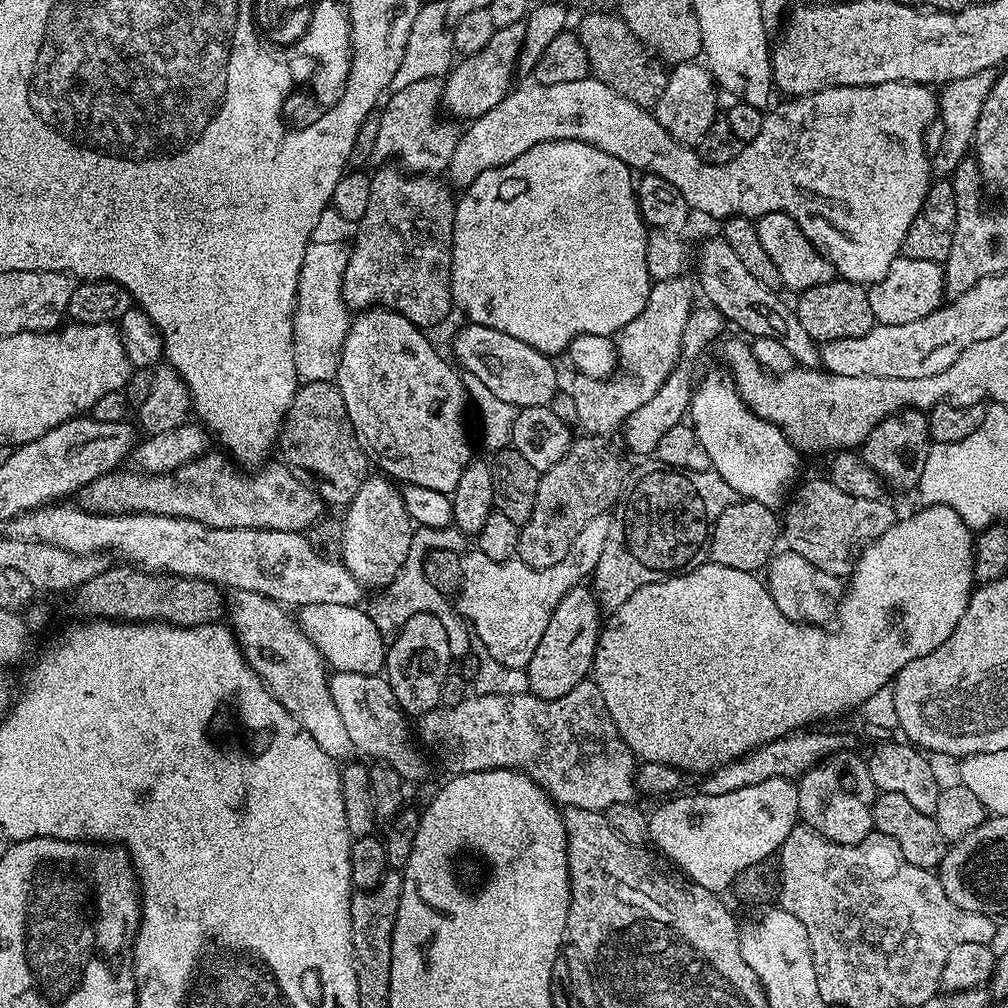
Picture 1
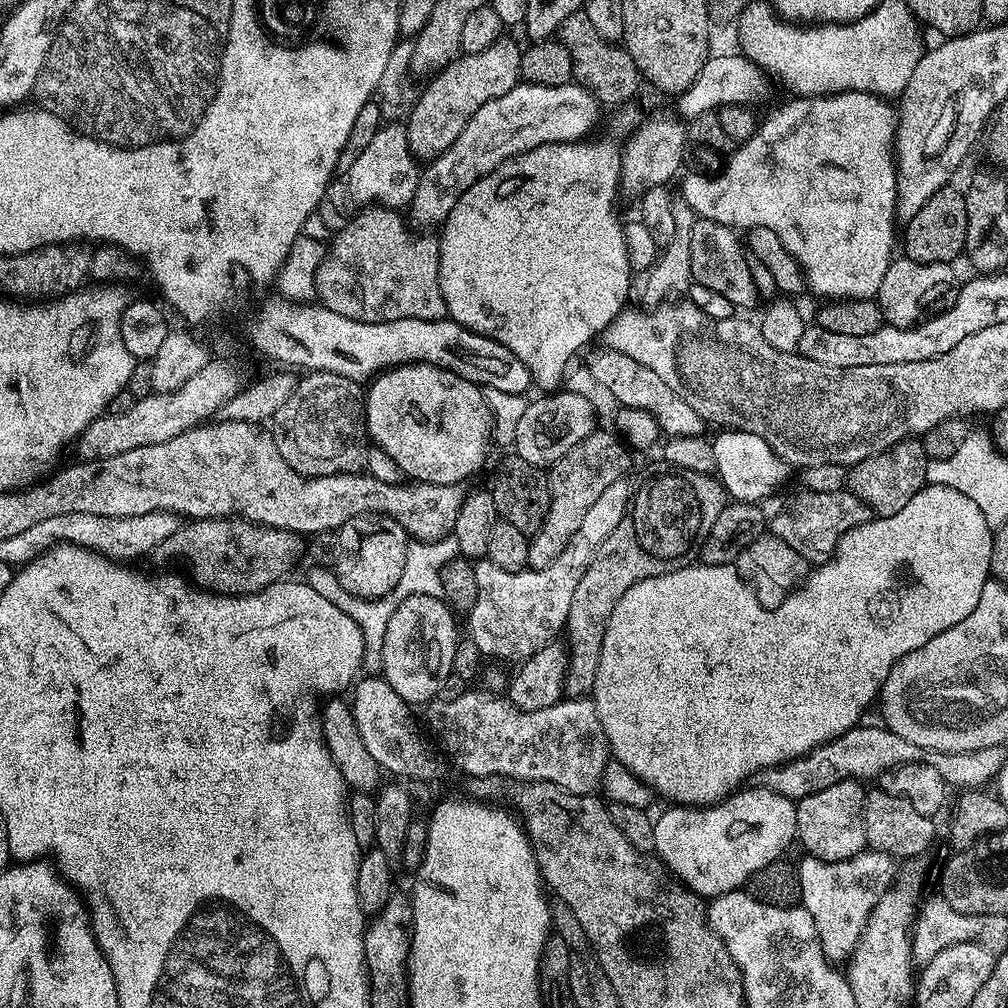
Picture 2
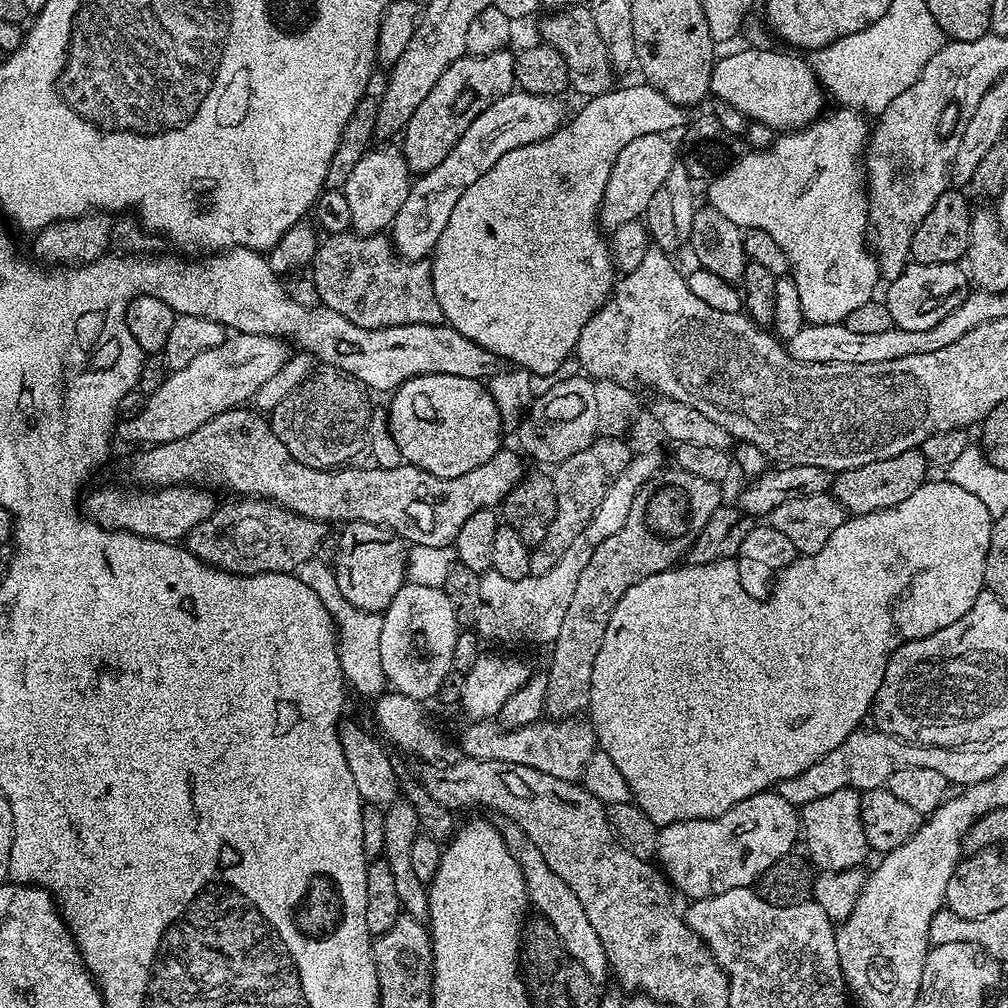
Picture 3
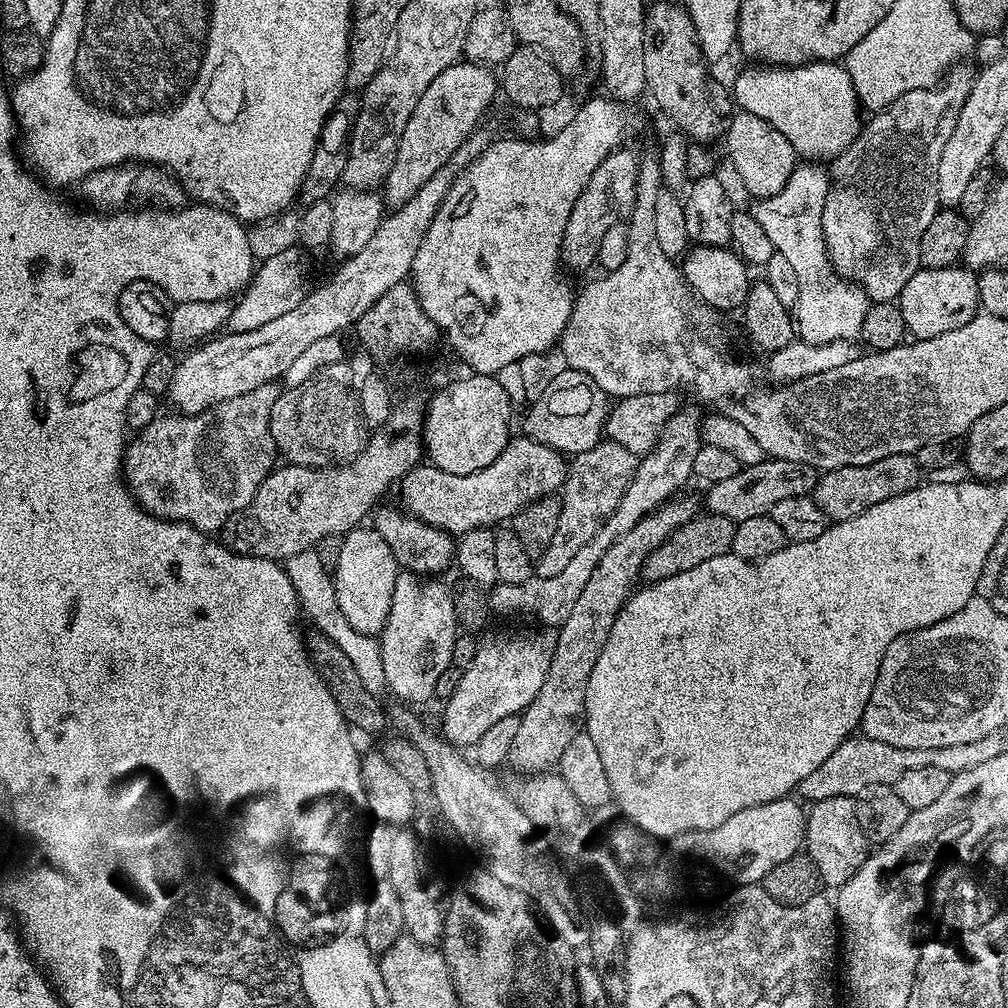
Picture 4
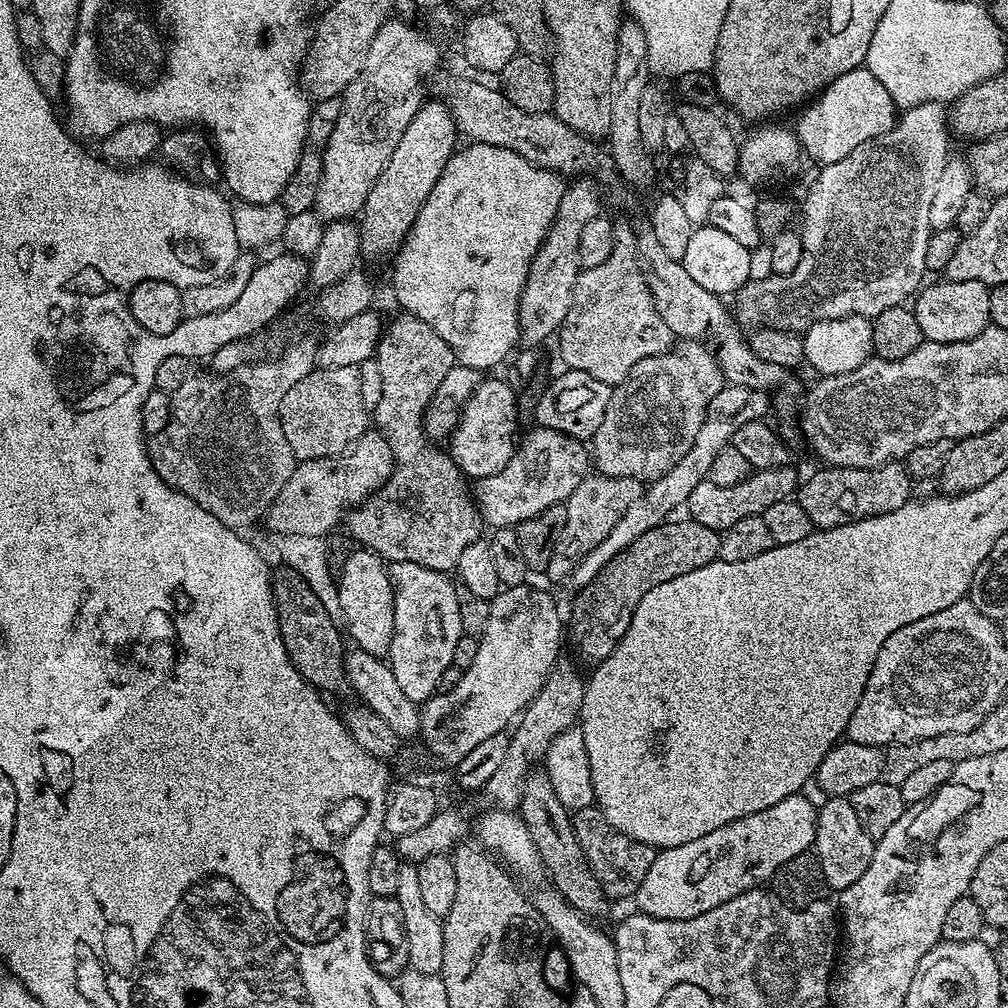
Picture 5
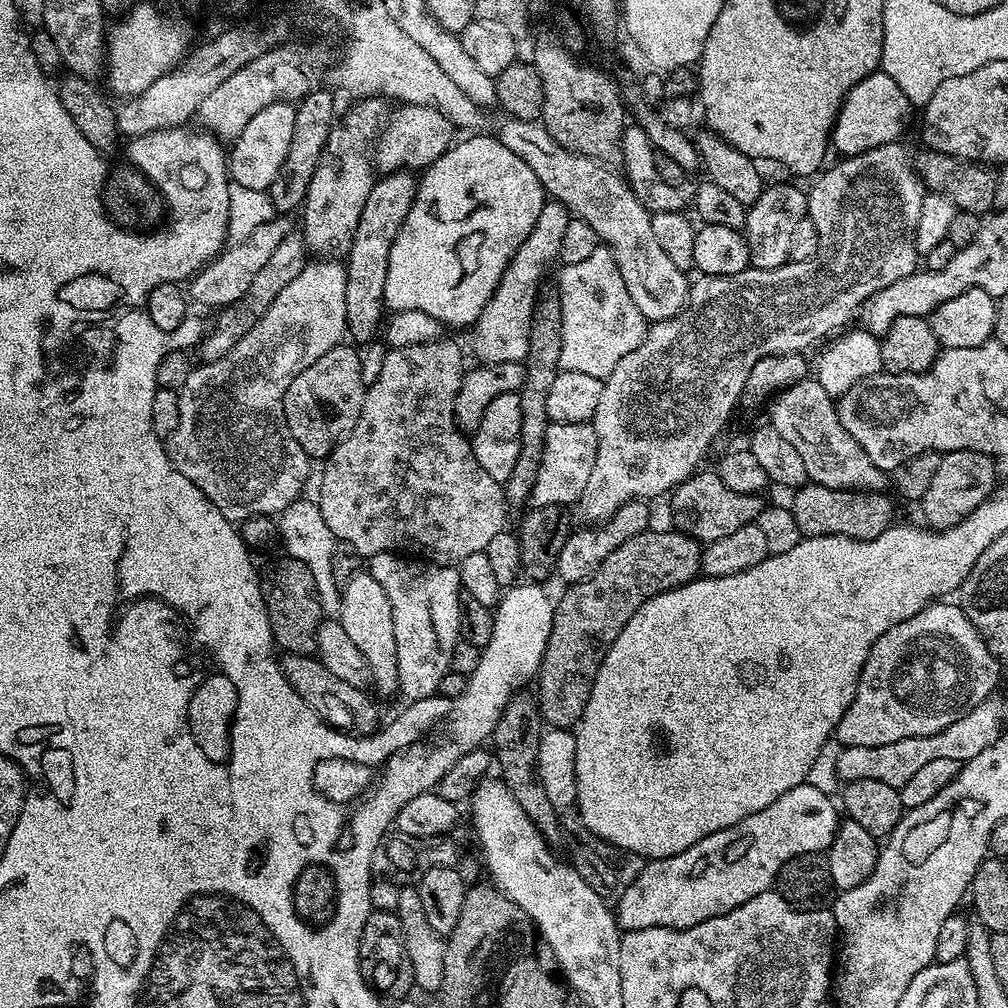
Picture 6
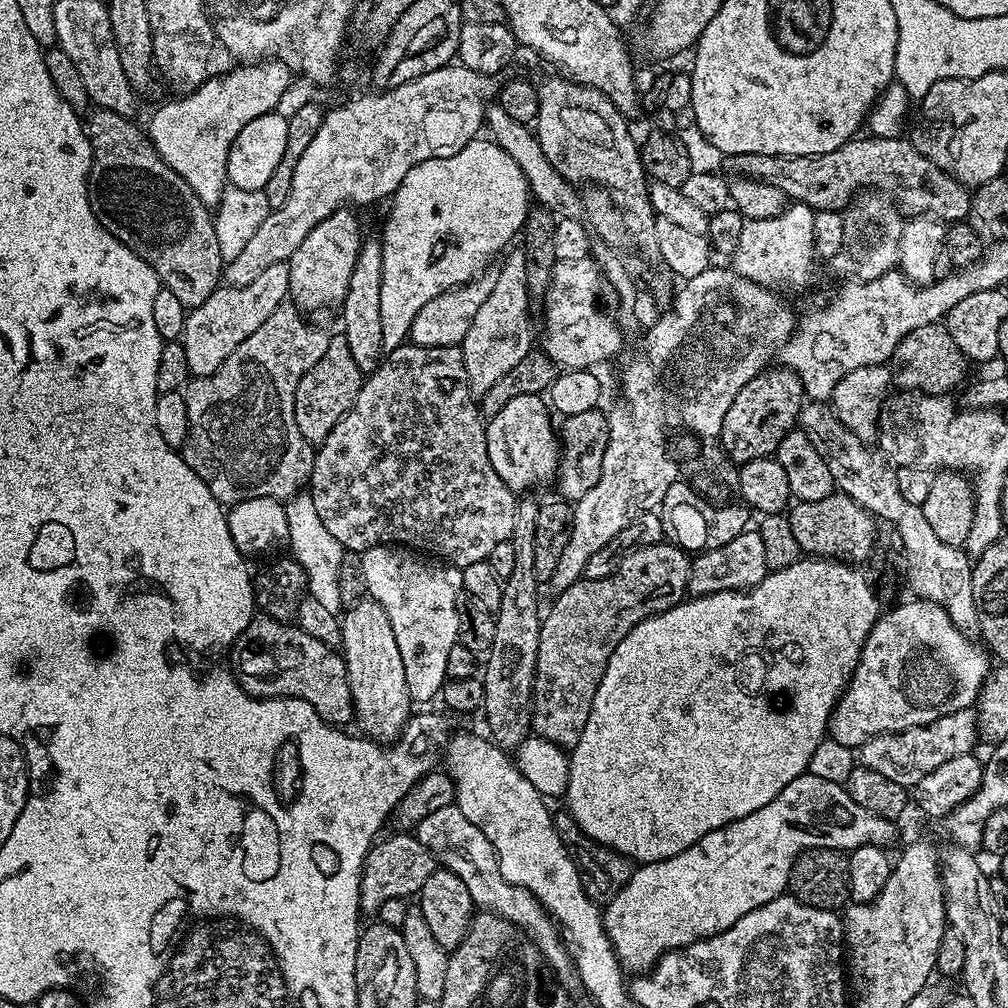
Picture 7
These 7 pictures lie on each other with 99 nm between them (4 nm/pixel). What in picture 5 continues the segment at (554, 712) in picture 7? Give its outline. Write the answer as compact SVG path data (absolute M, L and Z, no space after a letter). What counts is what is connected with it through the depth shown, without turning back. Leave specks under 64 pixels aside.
M691 518L683 519L673 519L671 522L658 525L654 530L646 530L646 534L639 536L625 552L618 553L586 587L575 593L576 601L572 604L572 624L570 620L570 644L572 640L577 661L585 660L588 666L601 664L614 650L614 646L618 646L622 634L626 634L638 602L642 602L642 598L646 598L646 594L650 594L654 586L662 582L670 582L670 578L678 578L678 574L690 574L690 570L698 570L718 559L721 533L710 530L710 526L702 526L702 522L694 522Z

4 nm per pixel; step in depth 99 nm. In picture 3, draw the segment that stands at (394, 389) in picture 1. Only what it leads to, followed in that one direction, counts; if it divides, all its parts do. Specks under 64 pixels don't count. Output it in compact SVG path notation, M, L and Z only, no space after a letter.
M426 374L410 378L391 393L390 399L392 401L386 404L388 429L398 446L401 461L434 474L434 478L462 478L462 474L482 466L482 462L490 462L490 458L501 451L500 408L487 383L458 378L458 374Z

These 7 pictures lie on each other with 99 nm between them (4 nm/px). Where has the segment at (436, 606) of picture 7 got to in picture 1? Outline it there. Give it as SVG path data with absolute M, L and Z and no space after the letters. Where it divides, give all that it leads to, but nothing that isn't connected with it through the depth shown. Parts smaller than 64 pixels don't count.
M429 612L414 614L401 624L386 648L386 679L394 690L394 698L409 717L423 717L439 705L442 682L448 677L453 664L454 657L444 624Z

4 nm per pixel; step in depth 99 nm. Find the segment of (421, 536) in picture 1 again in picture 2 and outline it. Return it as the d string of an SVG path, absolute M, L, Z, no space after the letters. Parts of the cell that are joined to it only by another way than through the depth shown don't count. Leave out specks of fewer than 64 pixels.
M450 534L437 540L412 540L406 550L406 566L402 569L402 578L398 578L398 586L394 590L390 590L390 594L380 596L377 600L367 600L350 594L341 586L335 571L332 570L318 574L320 576L313 578L312 585L318 590L318 594L322 594L322 598L334 602L334 606L338 606L338 610L342 610L342 614L350 614L350 618L354 618L354 622L358 622L358 626L364 634L364 668L367 671L372 671L369 673L376 674L384 666L382 642L386 642L386 626L390 623L390 614L394 614L394 610L398 610L398 606L411 596L429 596L444 600L440 572L448 563L459 556L458 538L454 538Z

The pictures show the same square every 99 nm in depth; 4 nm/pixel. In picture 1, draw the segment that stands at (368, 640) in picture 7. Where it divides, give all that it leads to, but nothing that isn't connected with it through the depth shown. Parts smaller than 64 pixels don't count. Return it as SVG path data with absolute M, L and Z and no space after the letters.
M383 474L369 475L343 512L340 560L365 589L383 589L402 570L410 554L414 531L412 519L409 518L404 499L400 496L400 488Z

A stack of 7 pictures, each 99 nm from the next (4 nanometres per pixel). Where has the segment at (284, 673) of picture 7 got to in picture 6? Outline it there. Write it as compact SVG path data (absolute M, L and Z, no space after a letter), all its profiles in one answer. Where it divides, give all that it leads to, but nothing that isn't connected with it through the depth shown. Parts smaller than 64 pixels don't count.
M288 654L283 657L282 667L290 686L298 690L301 698L331 728L354 736L371 736L381 727L380 712L376 709L375 702L367 696L369 693L358 686L350 686L350 682L342 682L342 678L334 678L334 674L330 674L330 670L326 670L326 666L319 659L311 655Z

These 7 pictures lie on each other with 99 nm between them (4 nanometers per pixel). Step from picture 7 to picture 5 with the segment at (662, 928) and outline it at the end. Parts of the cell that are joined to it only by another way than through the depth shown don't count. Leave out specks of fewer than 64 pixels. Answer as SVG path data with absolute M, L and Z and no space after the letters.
M803 794L722 826L694 842L657 851L653 865L635 892L639 911L658 920L689 920L743 892L771 881L780 865L816 843L816 813Z

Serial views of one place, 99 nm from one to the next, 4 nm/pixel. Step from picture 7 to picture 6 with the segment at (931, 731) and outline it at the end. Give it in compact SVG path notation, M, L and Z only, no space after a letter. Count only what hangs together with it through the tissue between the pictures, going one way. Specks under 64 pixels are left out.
M993 694L988 699L978 702L958 722L952 722L938 734L902 738L902 742L886 742L886 746L850 746L841 747L838 754L838 774L841 781L874 778L874 782L886 782L886 786L901 788L914 773L934 762L937 758L954 758L967 762L978 758L986 746L990 746L1000 737L1004 724L1004 708L1000 705L999 695Z

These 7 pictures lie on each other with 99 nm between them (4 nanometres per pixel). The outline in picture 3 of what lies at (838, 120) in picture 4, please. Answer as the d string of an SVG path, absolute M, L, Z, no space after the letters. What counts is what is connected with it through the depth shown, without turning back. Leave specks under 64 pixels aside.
M746 48L721 58L713 63L709 91L721 103L740 110L749 121L764 124L776 132L795 131L819 119L823 113L824 90L805 59L762 48Z

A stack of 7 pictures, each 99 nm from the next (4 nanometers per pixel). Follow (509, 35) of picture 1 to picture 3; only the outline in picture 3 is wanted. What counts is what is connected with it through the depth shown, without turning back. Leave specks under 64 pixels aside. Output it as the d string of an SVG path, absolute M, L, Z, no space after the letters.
M505 50L485 56L465 55L454 62L434 82L434 90L422 98L422 103L414 110L410 122L402 133L402 155L408 164L408 171L413 174L429 172L454 150L454 142L466 134L466 126L486 110L498 98L517 87L516 58L511 51Z

